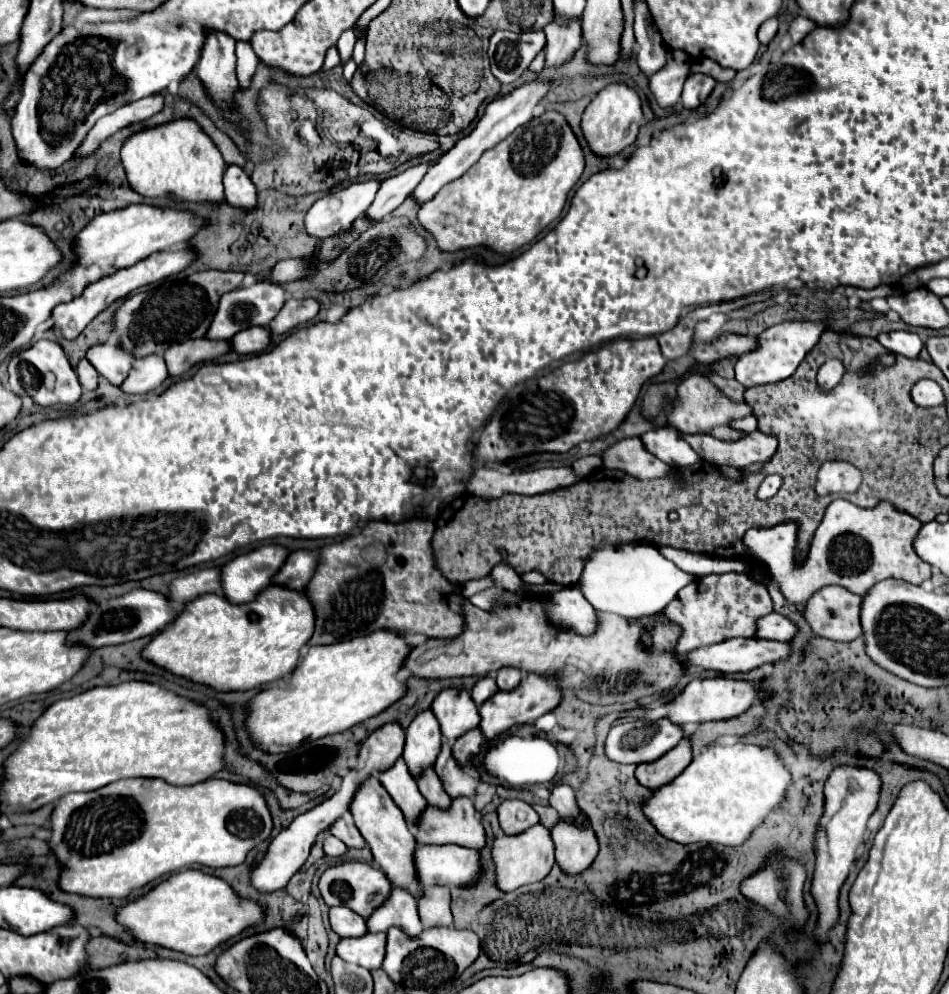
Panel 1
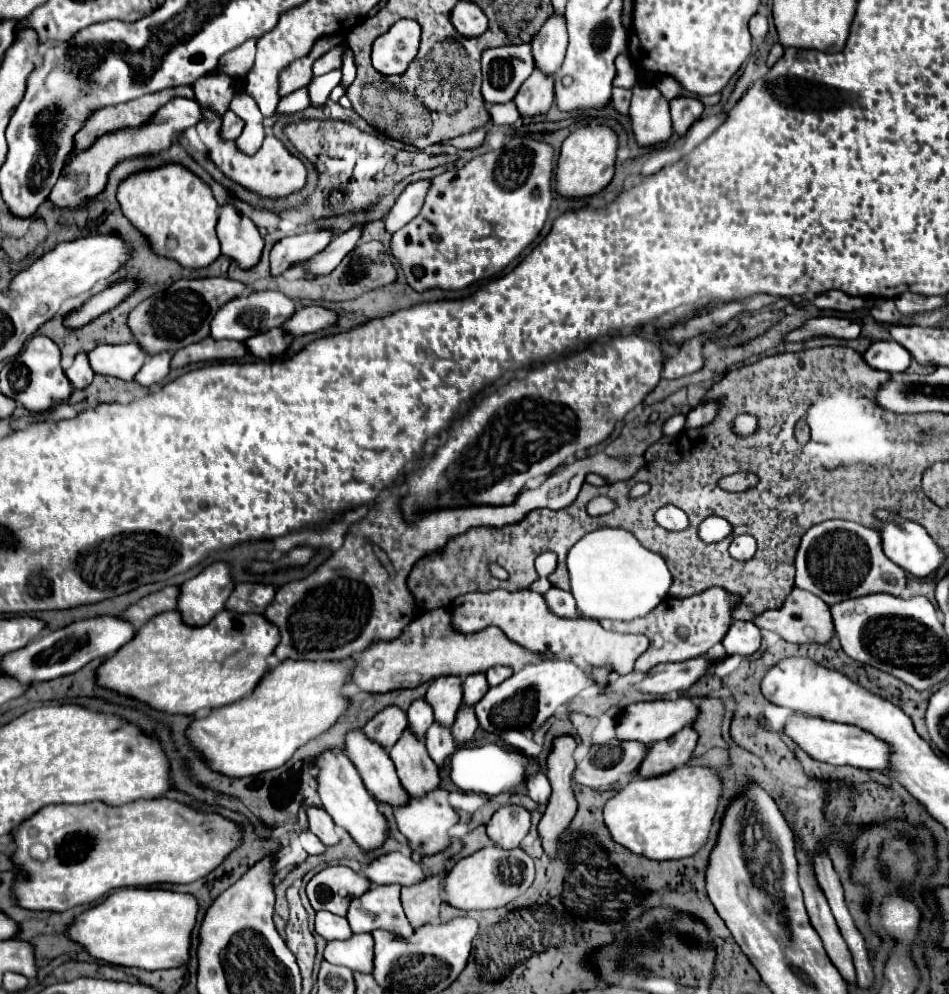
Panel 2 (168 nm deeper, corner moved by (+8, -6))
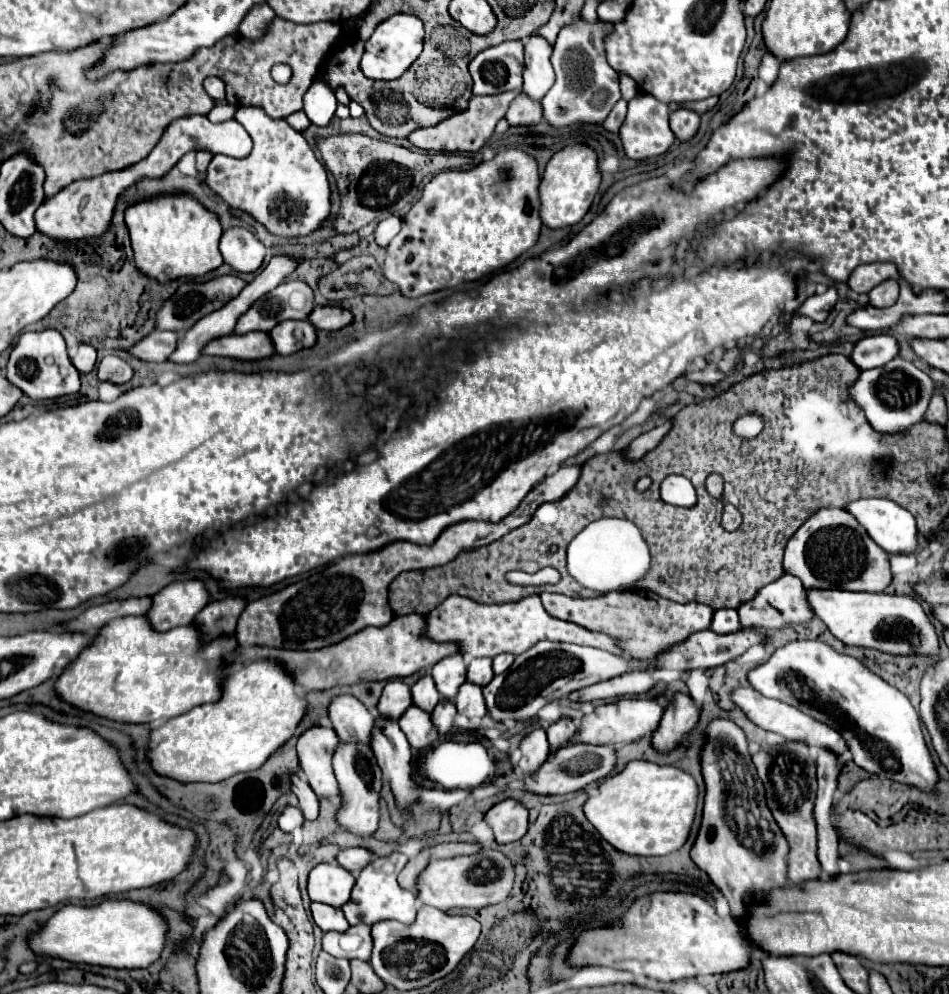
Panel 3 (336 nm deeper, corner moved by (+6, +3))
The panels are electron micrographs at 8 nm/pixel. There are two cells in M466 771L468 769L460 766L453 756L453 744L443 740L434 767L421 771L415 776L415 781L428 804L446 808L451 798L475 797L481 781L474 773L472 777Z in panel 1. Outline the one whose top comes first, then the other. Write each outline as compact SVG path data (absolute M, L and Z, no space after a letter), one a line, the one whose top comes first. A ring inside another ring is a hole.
M443 740L433 768L450 798L475 797L476 788L481 781L474 773L473 777L470 773L466 773L468 769L460 766L459 761L456 761L453 756L453 744Z
M434 768L421 771L420 775L415 776L415 781L418 784L418 790L420 790L428 804L443 808L450 805L451 798L446 793L443 783Z

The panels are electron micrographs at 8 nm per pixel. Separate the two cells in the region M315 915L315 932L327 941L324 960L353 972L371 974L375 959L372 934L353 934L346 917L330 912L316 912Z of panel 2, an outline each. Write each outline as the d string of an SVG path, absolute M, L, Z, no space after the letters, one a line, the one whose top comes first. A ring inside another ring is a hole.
M316 912L315 915L315 932L325 941L347 940L352 937L353 932L346 917L330 912Z
M352 934L347 940L327 942L324 960L353 972L371 974L374 968L375 943L372 934Z

